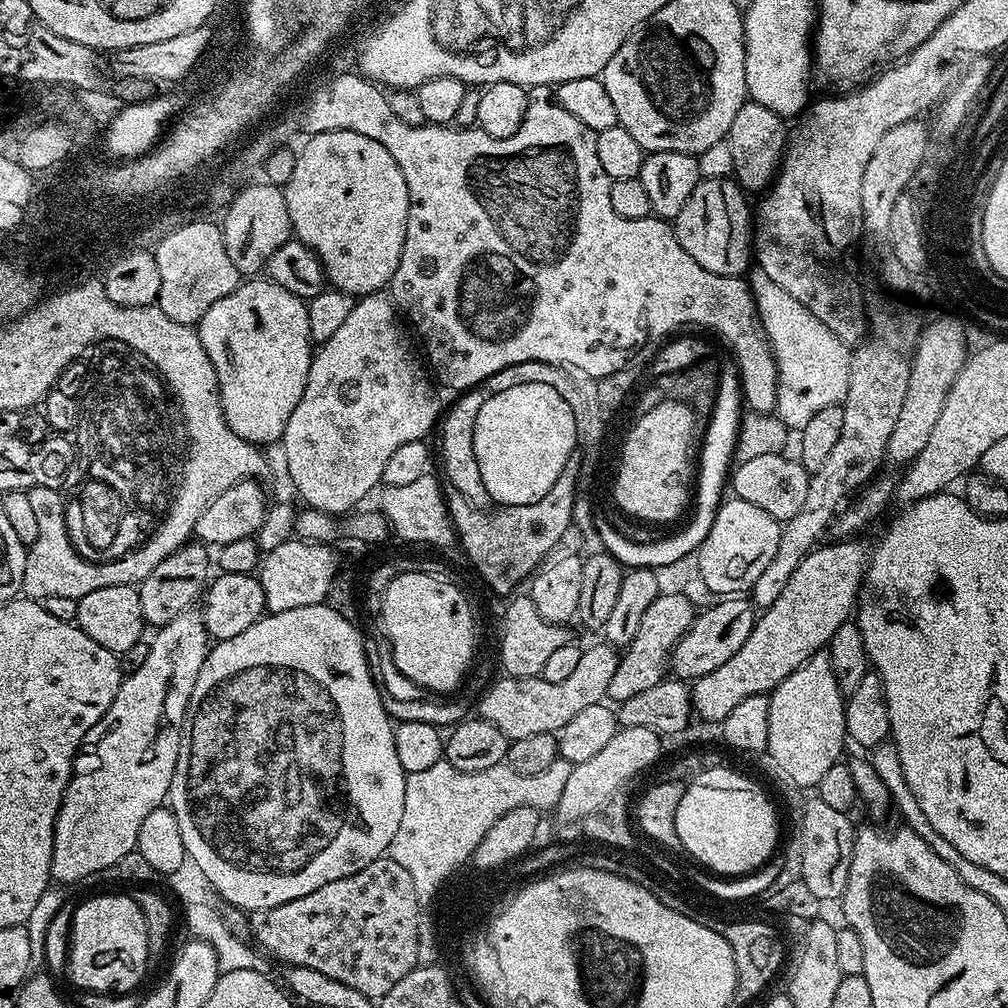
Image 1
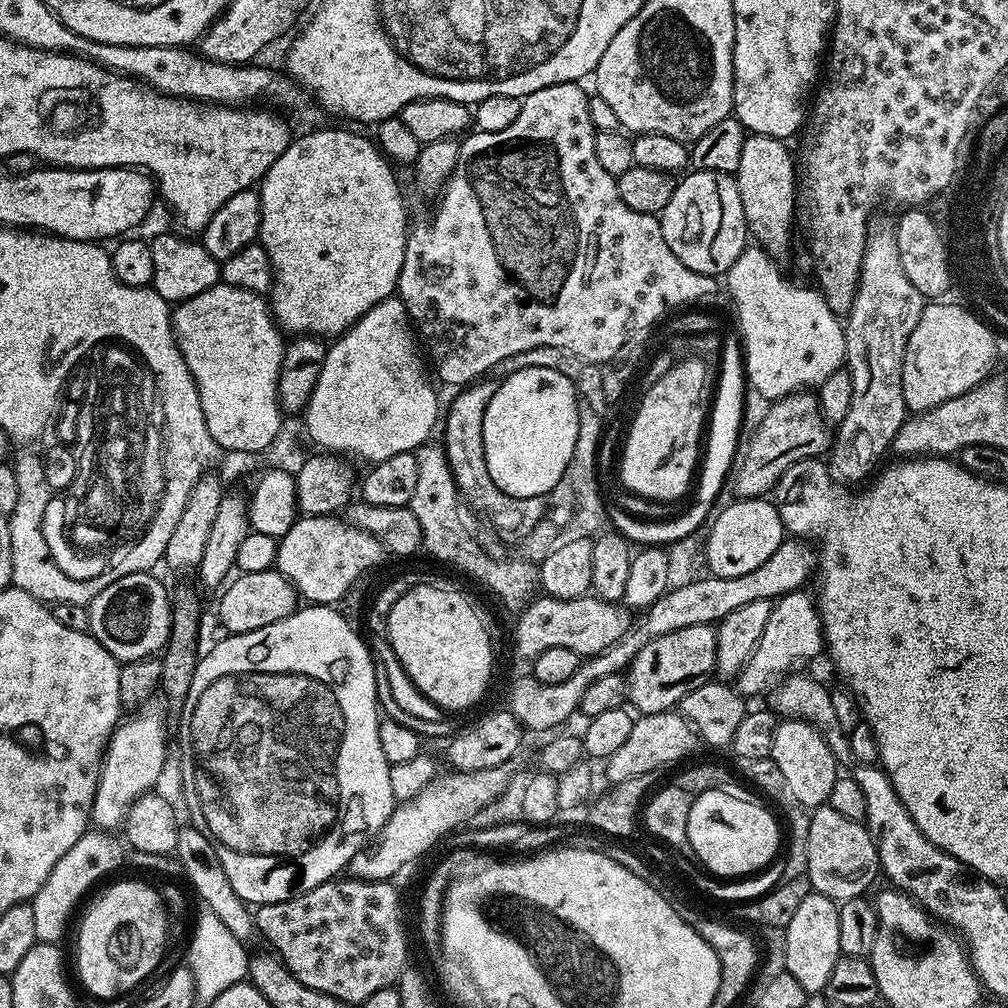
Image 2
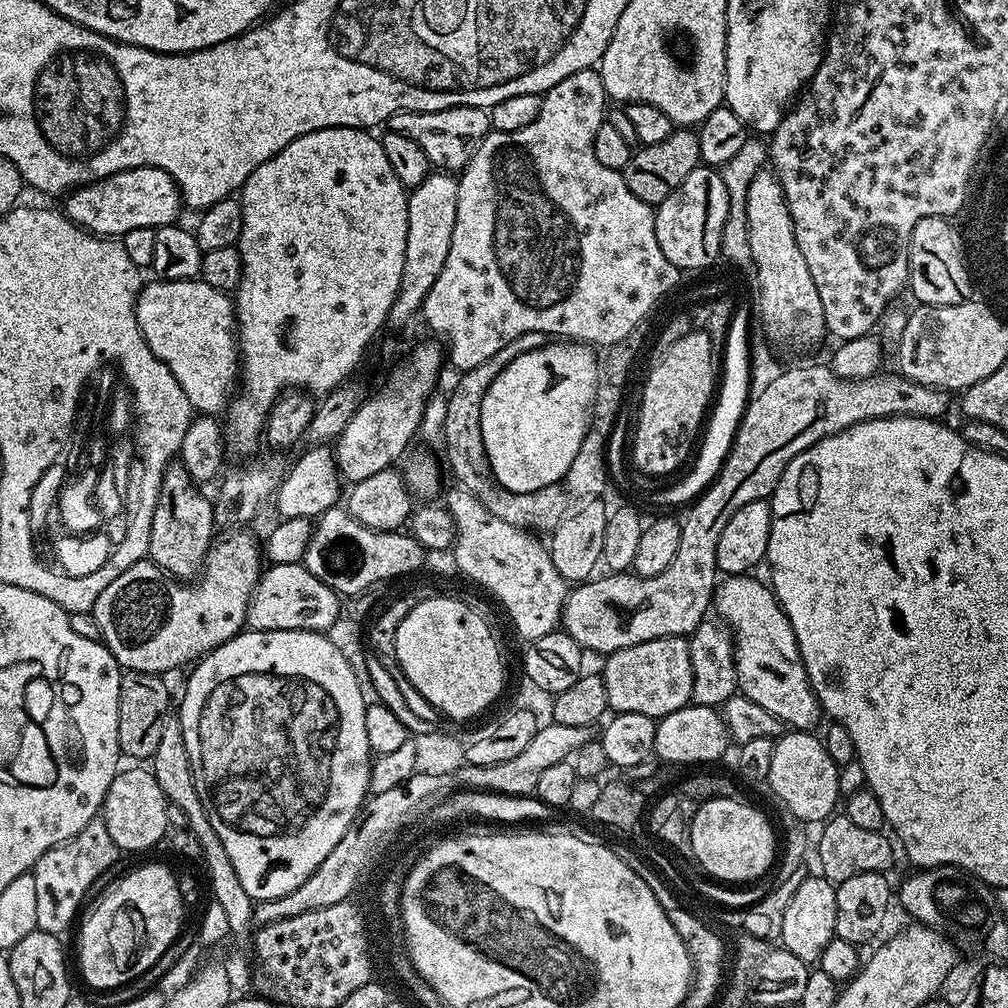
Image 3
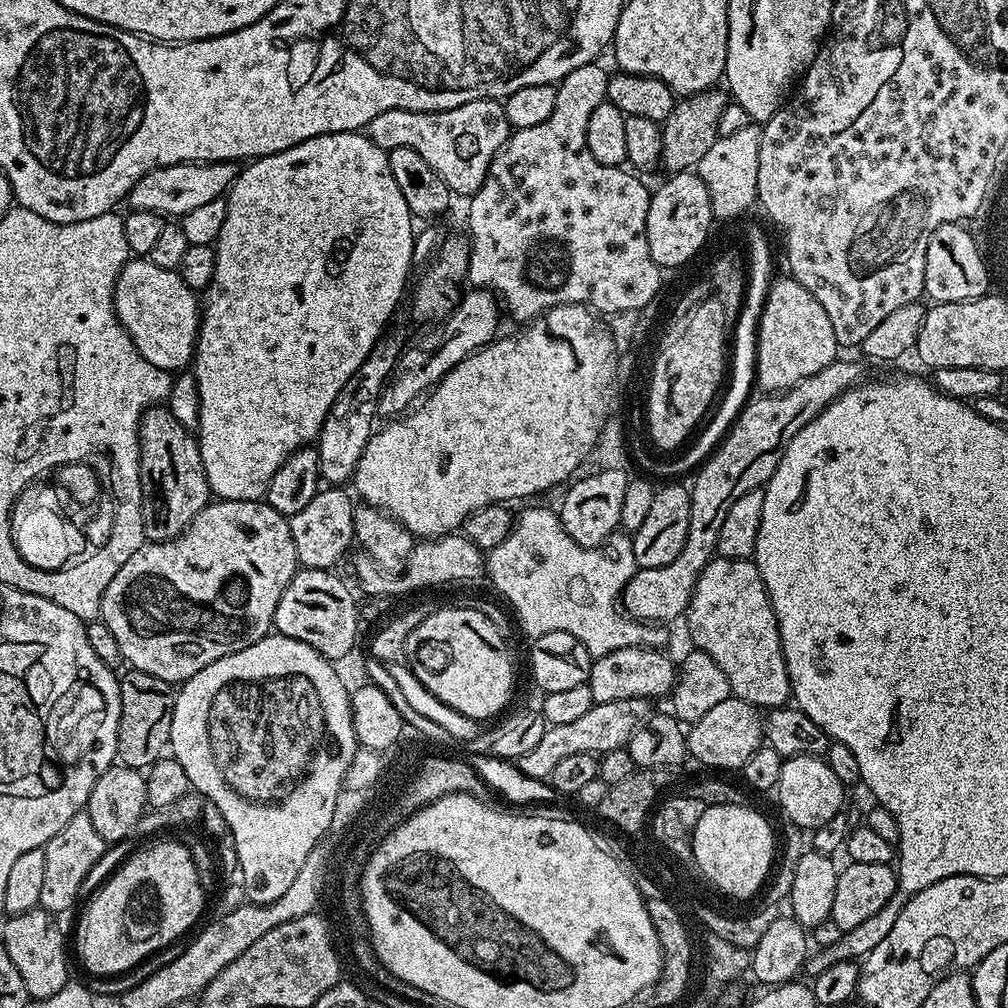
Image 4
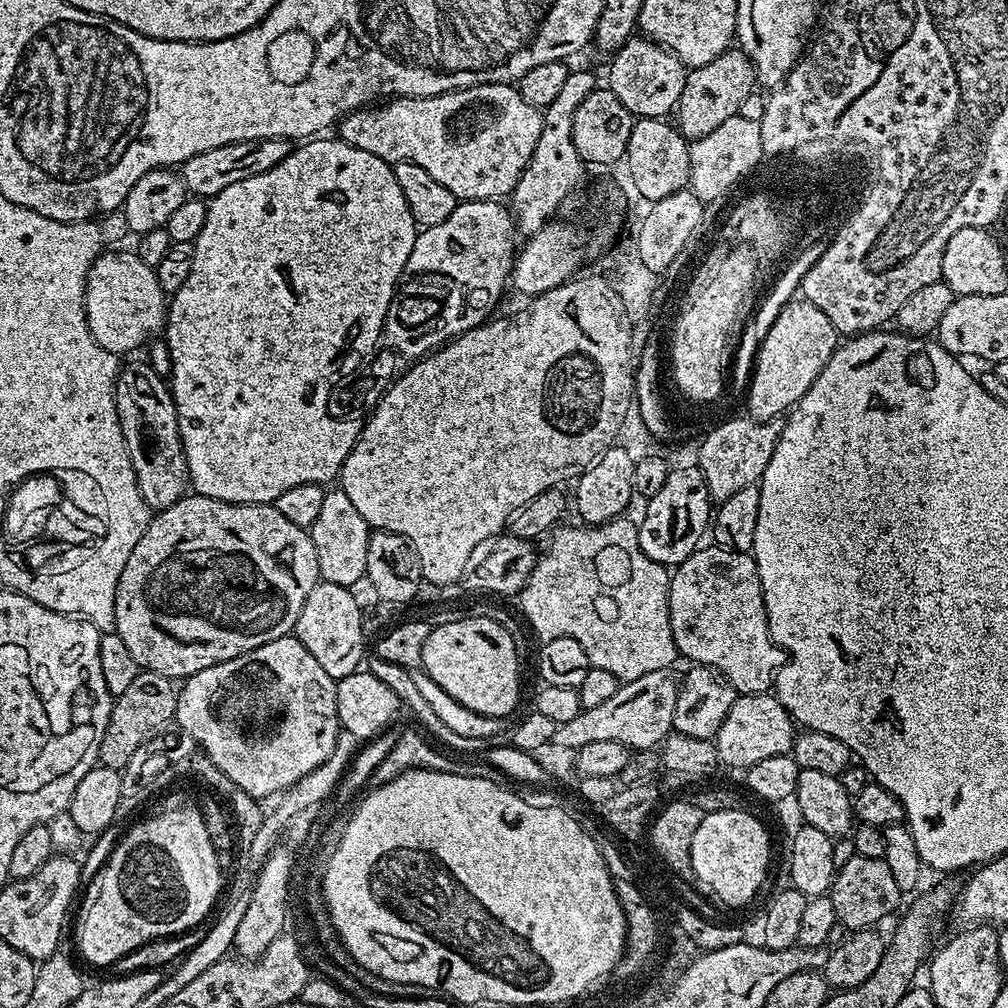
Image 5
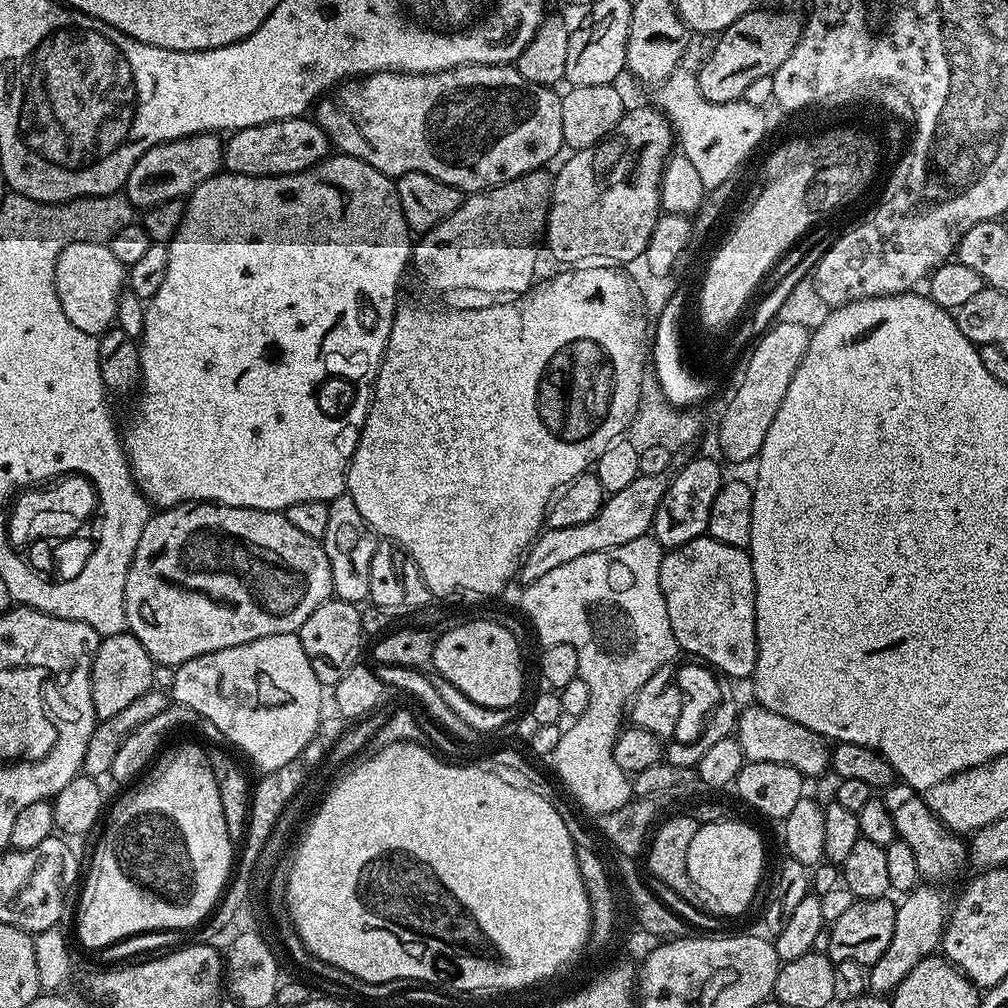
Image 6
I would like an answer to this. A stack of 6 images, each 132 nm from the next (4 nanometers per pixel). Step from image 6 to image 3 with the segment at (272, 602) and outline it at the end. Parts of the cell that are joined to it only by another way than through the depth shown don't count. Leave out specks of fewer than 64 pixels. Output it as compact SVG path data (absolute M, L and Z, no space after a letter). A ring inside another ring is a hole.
M228 530L223 534L225 536L221 540L220 537L213 539L208 556L204 559L204 571L193 584L172 579L157 564L145 558L130 566L125 573L118 574L118 578L102 590L91 613L96 617L103 643L112 651L121 669L169 674L183 664L191 665L199 661L220 644L240 635L248 618L252 591L262 575L262 544L248 530Z

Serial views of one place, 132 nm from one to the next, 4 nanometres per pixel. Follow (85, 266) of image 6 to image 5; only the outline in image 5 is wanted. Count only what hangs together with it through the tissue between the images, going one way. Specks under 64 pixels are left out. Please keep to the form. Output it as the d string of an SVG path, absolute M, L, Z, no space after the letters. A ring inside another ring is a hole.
M109 250L100 255L90 266L86 278L84 309L94 334L94 342L117 354L143 349L163 329L168 314L169 301L158 286L156 270L146 266L135 251Z

